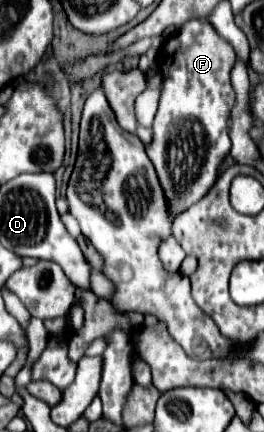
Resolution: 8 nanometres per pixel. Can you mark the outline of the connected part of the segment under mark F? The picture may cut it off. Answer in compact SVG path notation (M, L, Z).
M207 20L183 24L179 32L165 40L157 56L163 88L147 156L155 164L171 210L177 214L185 212L211 190L217 180L217 168L231 150L227 122L235 104L235 90L229 76L235 62L237 54L233 46Z

